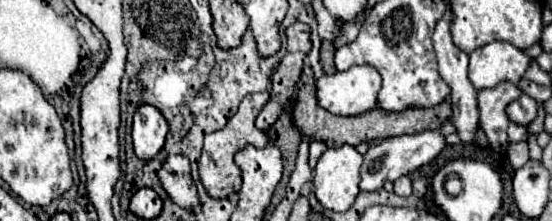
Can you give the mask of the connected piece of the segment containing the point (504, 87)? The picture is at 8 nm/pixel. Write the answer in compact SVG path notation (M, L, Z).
M501 81L493 89L479 91L479 123L489 139L491 149L507 147L507 127L509 117L505 113L507 105L523 95L521 87L511 81Z

